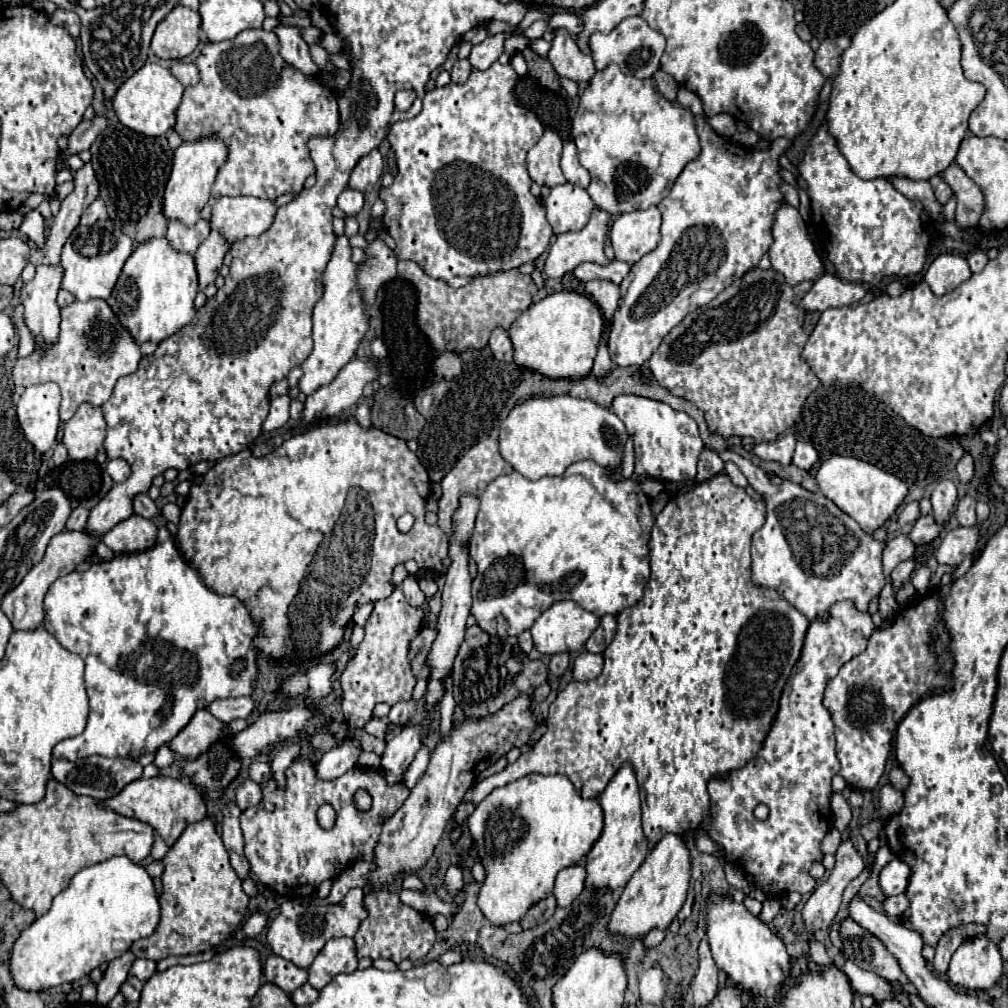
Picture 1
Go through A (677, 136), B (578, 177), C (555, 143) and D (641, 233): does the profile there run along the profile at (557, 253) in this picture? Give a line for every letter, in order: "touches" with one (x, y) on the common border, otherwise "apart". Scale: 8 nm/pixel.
A: touches (605, 211)
B: apart
C: apart
D: touches (609, 228)

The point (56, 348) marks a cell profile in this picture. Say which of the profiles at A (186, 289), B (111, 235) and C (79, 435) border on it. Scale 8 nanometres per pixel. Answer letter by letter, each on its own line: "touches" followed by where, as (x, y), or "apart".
A: touches (122, 324)
B: touches (92, 298)
C: touches (81, 404)

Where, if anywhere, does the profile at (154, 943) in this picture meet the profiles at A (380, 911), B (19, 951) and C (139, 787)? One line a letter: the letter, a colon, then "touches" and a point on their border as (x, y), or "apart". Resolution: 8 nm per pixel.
A: apart
B: touches (154, 929)
C: touches (185, 828)

